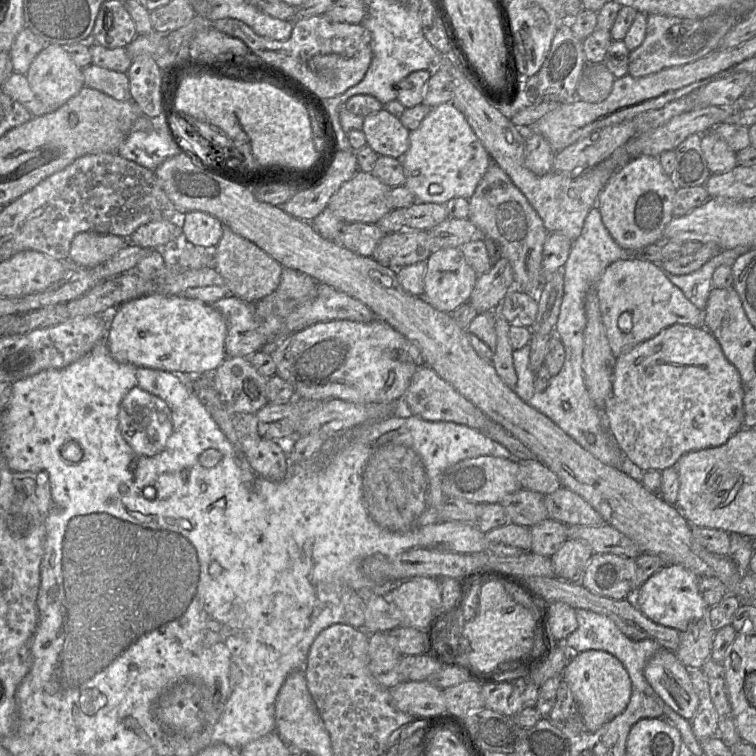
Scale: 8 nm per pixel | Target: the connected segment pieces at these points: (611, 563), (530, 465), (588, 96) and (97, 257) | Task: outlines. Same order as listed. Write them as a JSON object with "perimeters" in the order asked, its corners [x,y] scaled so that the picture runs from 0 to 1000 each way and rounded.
{"perimeters":[[[[786,731],[769,766],[771,776],[794,788],[812,794],[833,790],[839,739],[813,733]]],[[[712,607],[687,610],[685,635],[690,646],[718,655],[743,643],[737,628]]],[[[799,83],[775,85],[762,116],[762,130],[770,134],[790,136],[807,124],[812,99]]],[[[107,307],[94,320],[90,344],[106,354],[126,354],[169,320],[169,316],[153,311]]]]}

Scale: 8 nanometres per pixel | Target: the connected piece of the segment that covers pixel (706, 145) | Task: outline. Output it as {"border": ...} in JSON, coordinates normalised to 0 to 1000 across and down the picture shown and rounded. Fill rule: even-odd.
{"border":[[[947,176],[929,177],[926,190],[940,230],[962,229],[976,218],[974,201]]]}

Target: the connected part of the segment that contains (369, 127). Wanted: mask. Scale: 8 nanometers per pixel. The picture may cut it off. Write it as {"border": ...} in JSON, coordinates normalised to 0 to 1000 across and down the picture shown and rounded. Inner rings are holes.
{"border":[[[505,144],[481,155],[485,192],[501,206],[530,210],[541,196],[541,176],[526,156]]]}

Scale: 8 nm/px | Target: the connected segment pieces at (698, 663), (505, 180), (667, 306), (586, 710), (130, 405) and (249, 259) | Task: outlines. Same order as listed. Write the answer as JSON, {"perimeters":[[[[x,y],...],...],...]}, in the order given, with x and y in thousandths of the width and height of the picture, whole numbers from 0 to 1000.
{"perimeters":[[[[935,813],[899,836],[899,852],[893,862],[907,882],[927,885],[939,870],[947,836]]],[[[649,213],[620,262],[619,290],[631,300],[636,312],[644,312],[657,321],[663,340],[669,341],[677,353],[681,380],[700,389],[712,389],[720,376],[717,332],[726,307],[693,257],[653,213]]],[[[843,339],[806,349],[788,377],[788,385],[800,442],[815,474],[892,429],[931,434],[931,411],[923,409],[906,393],[903,386],[884,369],[873,351]]],[[[794,860],[755,865],[743,898],[750,902],[779,968],[790,967],[824,942],[837,915],[833,896],[824,878],[813,868]]],[[[184,513],[172,516],[161,529],[157,557],[167,583],[180,598],[196,603],[206,602],[217,593],[228,569],[226,546],[220,534]]],[[[296,299],[291,320],[282,331],[283,353],[299,372],[307,392],[337,399],[360,389],[369,378],[372,351],[340,324]]]]}

